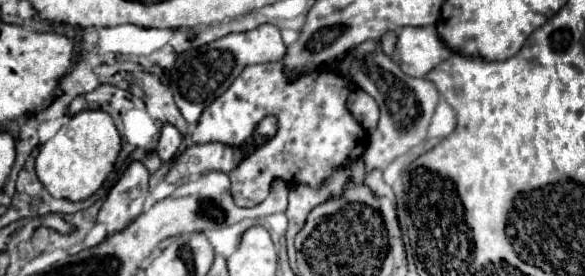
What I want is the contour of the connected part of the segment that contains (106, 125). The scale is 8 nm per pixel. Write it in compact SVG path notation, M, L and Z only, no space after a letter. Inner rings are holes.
M79 111L61 131L41 145L35 159L35 171L39 181L53 197L69 201L83 201L91 197L113 171L113 163L121 151L121 137L115 129L111 115L105 111Z

